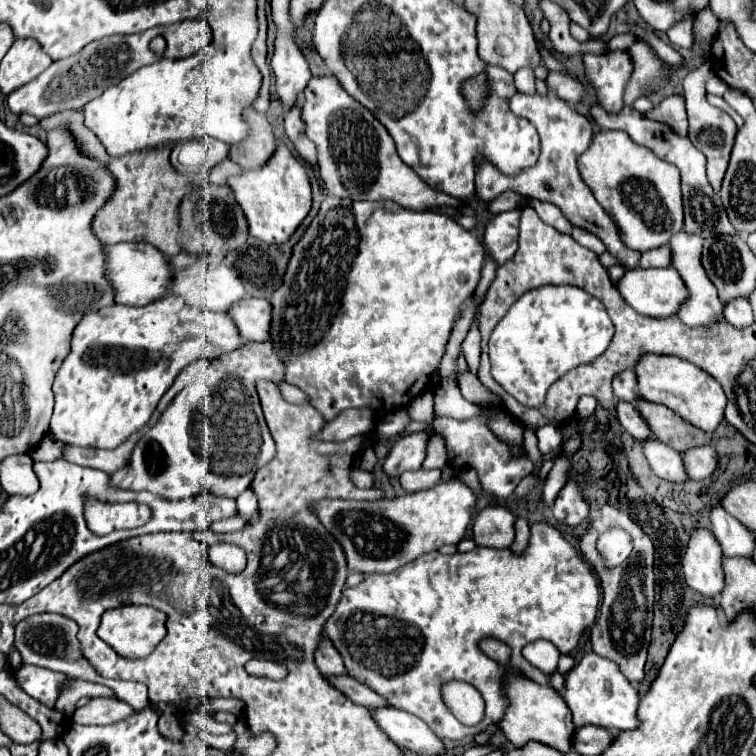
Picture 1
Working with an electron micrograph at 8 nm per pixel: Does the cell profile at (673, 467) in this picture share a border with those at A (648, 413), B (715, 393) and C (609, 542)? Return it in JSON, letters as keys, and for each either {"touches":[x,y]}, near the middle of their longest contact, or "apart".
{"A":{"touches":[666,444]},"B":"apart","C":"apart"}

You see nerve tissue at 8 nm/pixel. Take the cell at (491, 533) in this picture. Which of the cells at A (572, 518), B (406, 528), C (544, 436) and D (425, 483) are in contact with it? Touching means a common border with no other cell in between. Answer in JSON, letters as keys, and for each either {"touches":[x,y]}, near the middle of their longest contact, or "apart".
{"A":"apart","B":{"touches":[471,524]},"C":"apart","D":"apart"}

